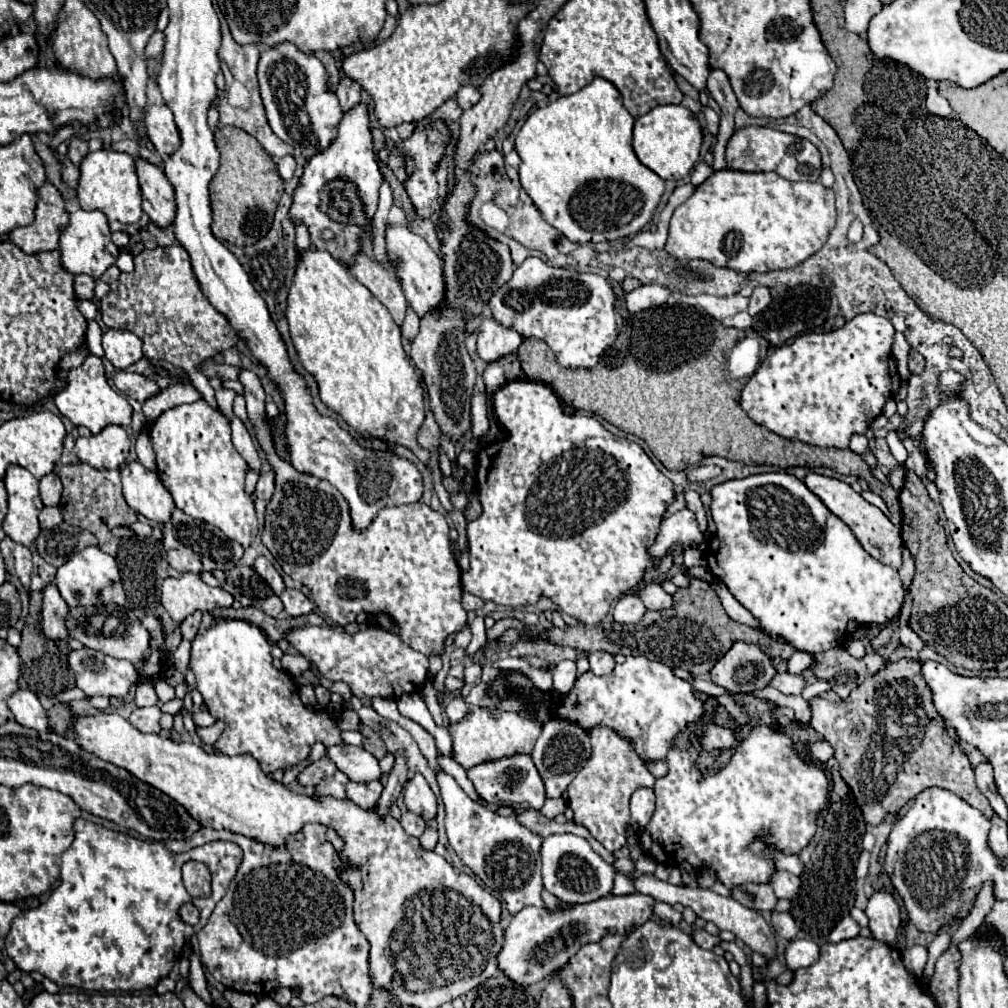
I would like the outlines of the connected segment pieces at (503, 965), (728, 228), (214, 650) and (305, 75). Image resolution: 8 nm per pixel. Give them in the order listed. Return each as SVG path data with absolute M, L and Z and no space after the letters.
M634 892L626 896L608 894L588 904L562 906L554 910L532 906L522 908L504 930L506 946L502 948L502 954L498 954L498 966L510 980L522 986L540 982L562 968L582 946L600 942L606 934L626 936L634 928L648 922L654 914L654 904L656 900L652 896Z
M718 170L696 192L680 204L670 220L666 250L676 258L700 258L714 266L730 268L734 272L770 272L782 268L794 268L808 256L816 254L828 240L830 230L836 222L834 192L824 188L820 182L790 182L774 172L738 172Z
M232 618L216 620L204 634L198 634L192 640L190 666L196 674L196 686L210 714L226 722L226 730L216 742L216 748L222 754L232 754L232 756L250 754L260 762L266 774L272 774L276 768L290 770L294 764L304 760L310 754L310 746L316 740L324 742L324 746L342 742L338 724L328 716L328 712L312 710L306 704L302 704L294 680L286 672L274 670L272 656L270 656L270 642L266 634L258 630L258 626L244 620L232 620Z
M280 42L260 52L258 82L268 122L286 144L300 148L306 156L314 156L330 144L338 118L342 118L342 108L336 94L330 90L324 64L314 54L304 54L290 42Z

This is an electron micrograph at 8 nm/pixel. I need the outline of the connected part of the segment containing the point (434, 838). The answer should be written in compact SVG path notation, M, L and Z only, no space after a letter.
M426 826L426 830L424 830L424 834L420 836L420 844L426 848L426 850L434 850L434 846L436 846L436 842L438 842L438 832L434 830L434 828L430 828L430 826Z

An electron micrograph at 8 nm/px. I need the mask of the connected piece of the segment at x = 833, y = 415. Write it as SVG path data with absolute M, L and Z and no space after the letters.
M860 314L848 320L842 328L816 334L806 332L790 346L780 346L766 356L754 376L742 390L742 410L760 426L790 440L800 440L814 446L848 448L852 434L864 434L872 420L882 412L886 400L890 400L900 388L900 376L896 360L892 356L892 324L876 314Z

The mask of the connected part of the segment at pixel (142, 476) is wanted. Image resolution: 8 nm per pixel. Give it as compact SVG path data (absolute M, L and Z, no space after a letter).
M130 462L120 470L124 498L132 510L152 522L166 522L174 510L170 492L162 486L156 472L146 470L140 462Z

